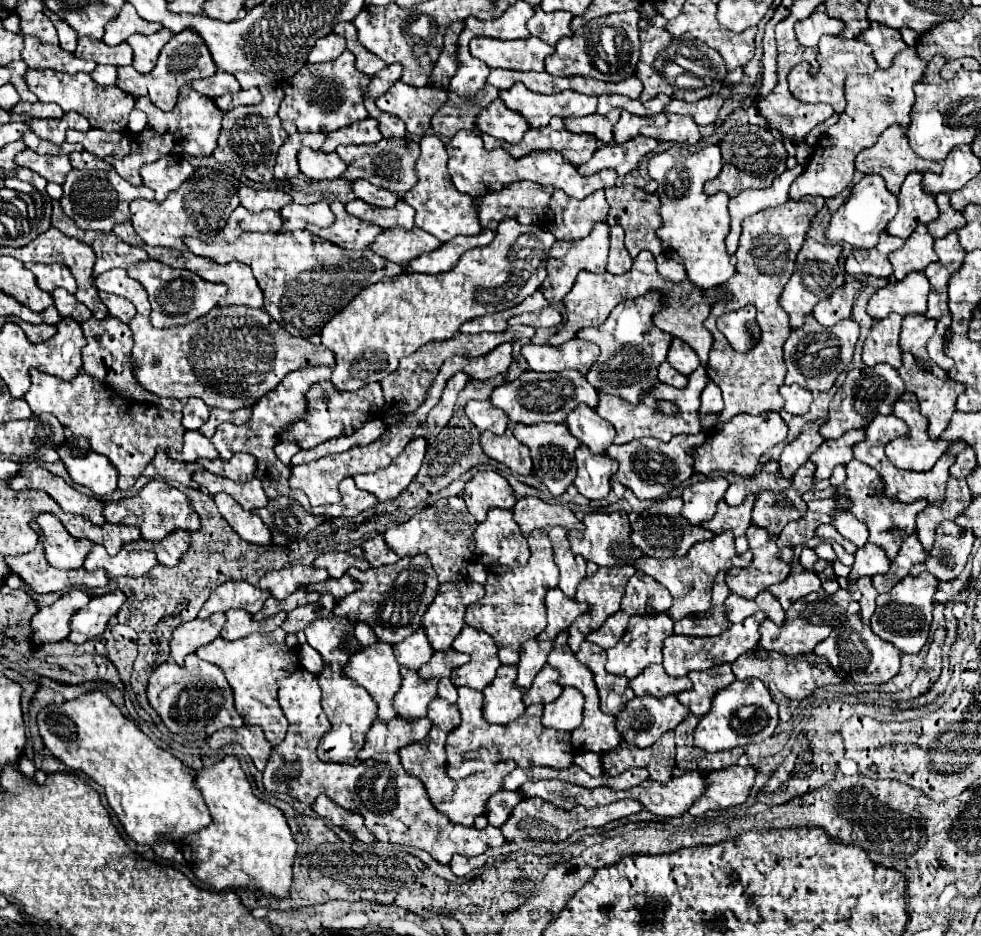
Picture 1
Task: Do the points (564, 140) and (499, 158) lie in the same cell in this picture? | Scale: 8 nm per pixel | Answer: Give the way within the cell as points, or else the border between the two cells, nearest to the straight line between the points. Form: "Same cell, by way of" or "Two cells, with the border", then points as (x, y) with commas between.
Two cells, with the border (482, 137), (483, 146), (489, 152), (497, 148), (504, 148), (512, 157), (522, 158), (534, 151), (554, 150), (562, 154), (566, 161), (577, 165)

